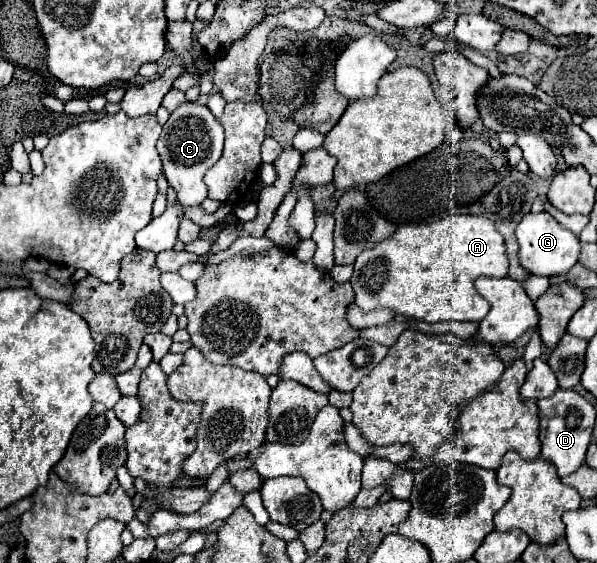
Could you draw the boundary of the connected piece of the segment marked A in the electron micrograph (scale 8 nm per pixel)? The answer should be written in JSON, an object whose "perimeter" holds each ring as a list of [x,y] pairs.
{"perimeter":[[[453,214],[445,216],[433,224],[405,224],[397,232],[377,244],[375,248],[365,250],[355,260],[355,272],[351,284],[355,290],[355,304],[363,310],[391,308],[397,314],[407,318],[417,318],[423,322],[481,322],[489,312],[489,302],[475,290],[475,280],[479,276],[505,276],[507,274],[507,254],[503,236],[497,232],[495,224],[483,216],[471,214]]]}

